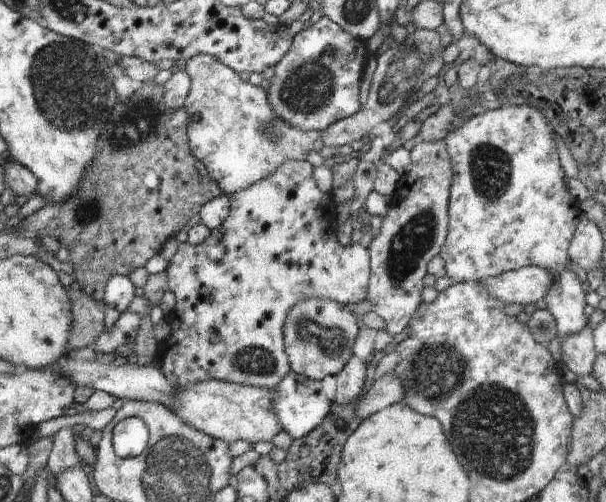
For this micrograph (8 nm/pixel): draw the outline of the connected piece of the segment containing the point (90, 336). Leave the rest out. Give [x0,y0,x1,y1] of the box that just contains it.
[66,287,106,351]

